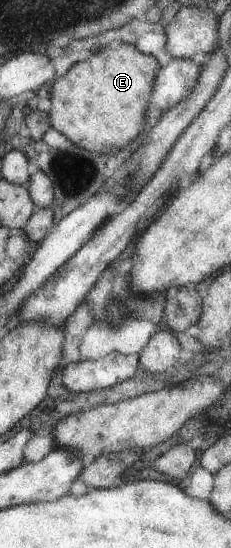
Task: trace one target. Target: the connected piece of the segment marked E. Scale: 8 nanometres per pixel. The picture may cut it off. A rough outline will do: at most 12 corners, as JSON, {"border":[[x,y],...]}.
{"border":[[107,44],[23,124],[93,153],[139,139],[158,63]]}

